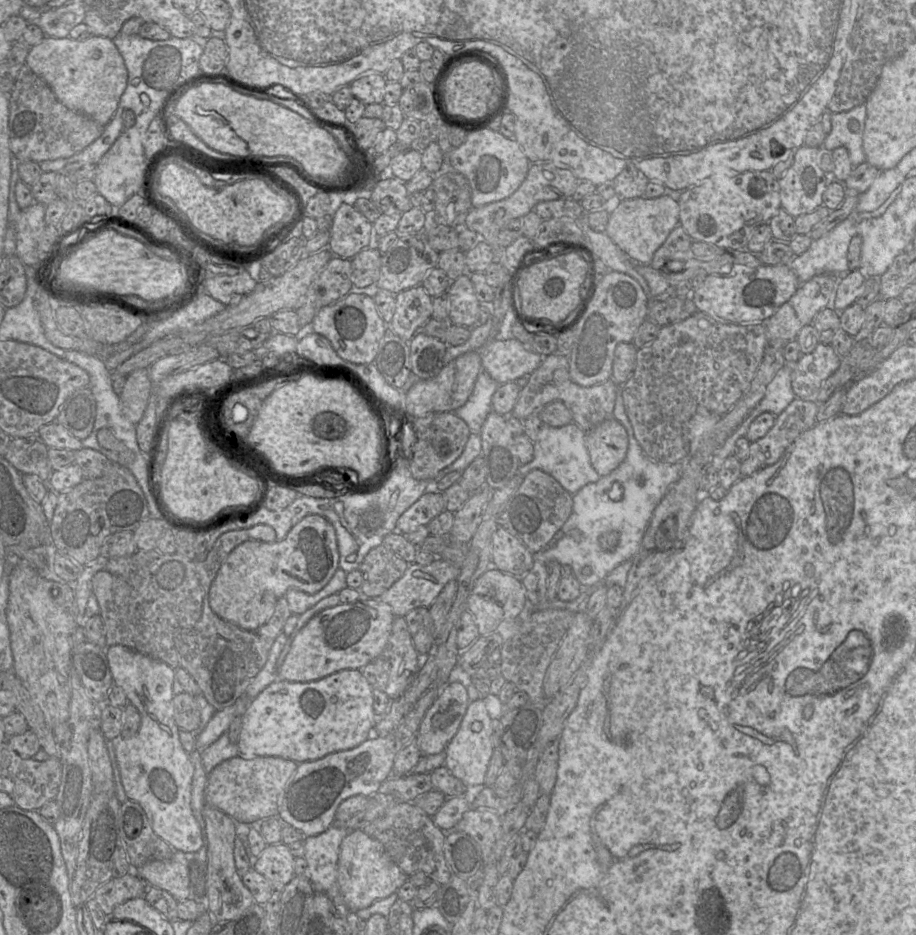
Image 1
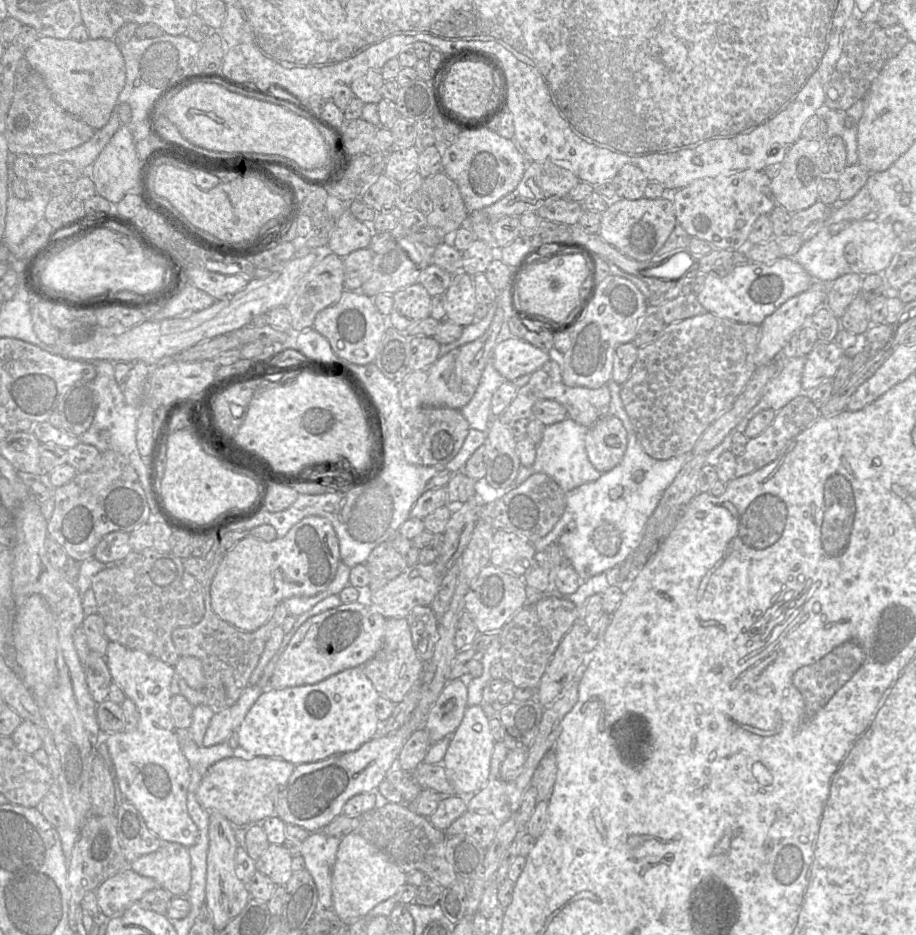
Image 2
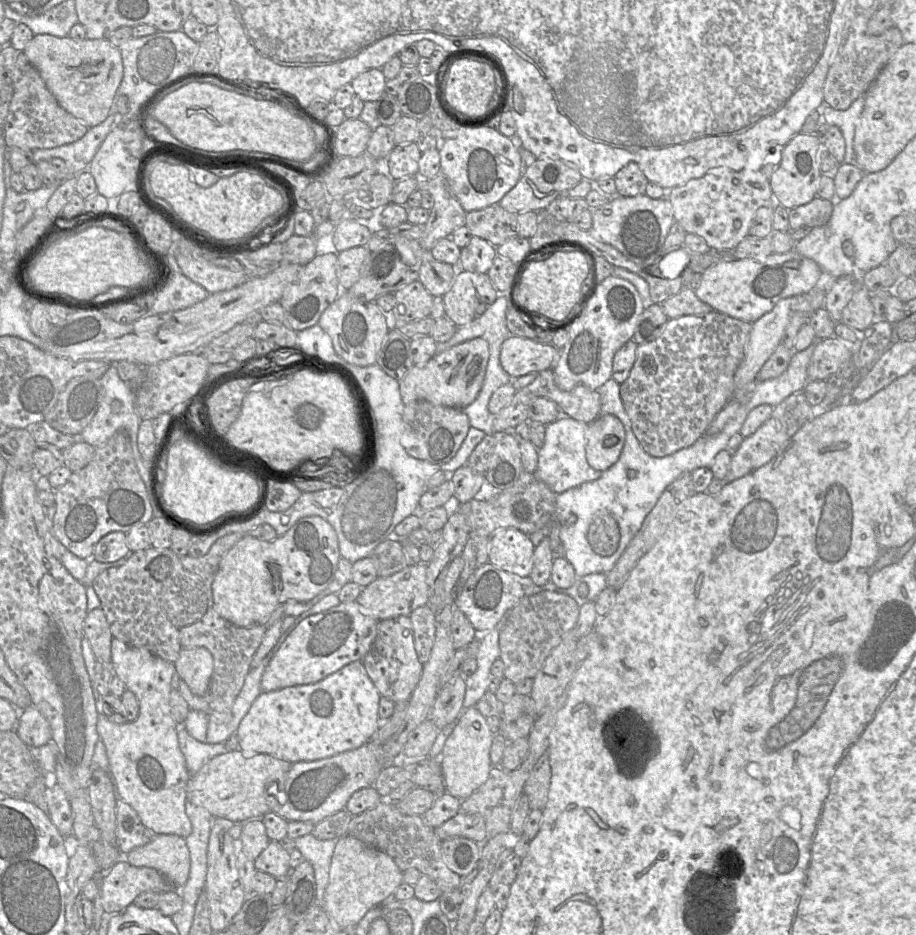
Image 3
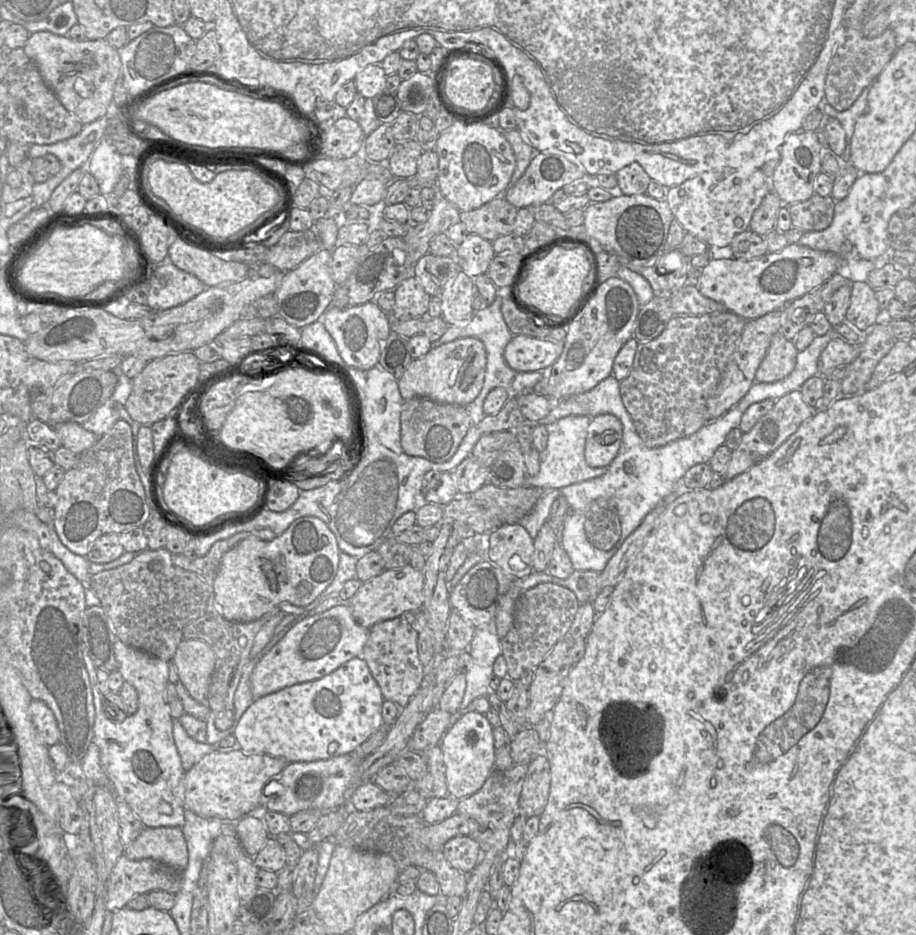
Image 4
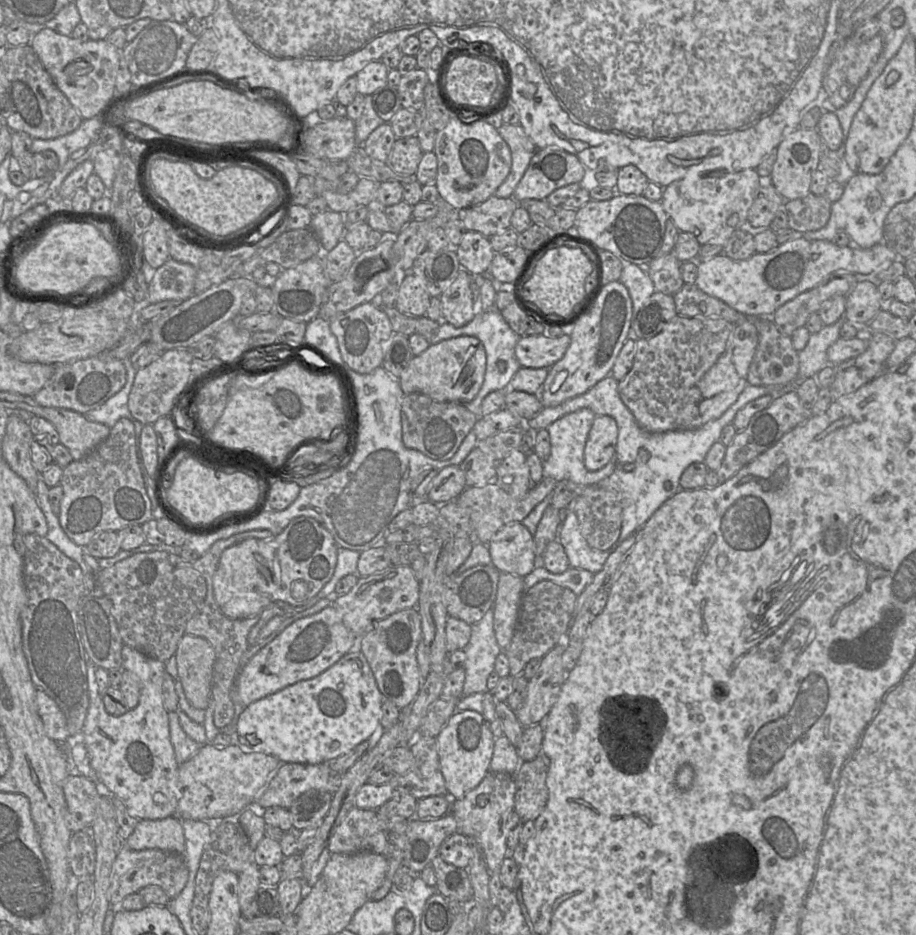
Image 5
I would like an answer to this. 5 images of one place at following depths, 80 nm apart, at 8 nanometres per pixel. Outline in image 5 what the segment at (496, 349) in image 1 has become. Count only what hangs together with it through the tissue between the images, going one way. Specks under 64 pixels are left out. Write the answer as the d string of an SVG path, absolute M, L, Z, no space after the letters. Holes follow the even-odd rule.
M545 335L520 337L515 346L515 356L521 367L549 369L565 354L570 344L570 335L557 338Z

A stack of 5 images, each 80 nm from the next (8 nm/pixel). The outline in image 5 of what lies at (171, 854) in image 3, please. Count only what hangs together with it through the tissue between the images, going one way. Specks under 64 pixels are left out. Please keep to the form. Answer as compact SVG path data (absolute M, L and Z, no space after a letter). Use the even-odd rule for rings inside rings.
M178 817L160 820L139 820L125 841L131 850L160 849L185 855L185 837Z

